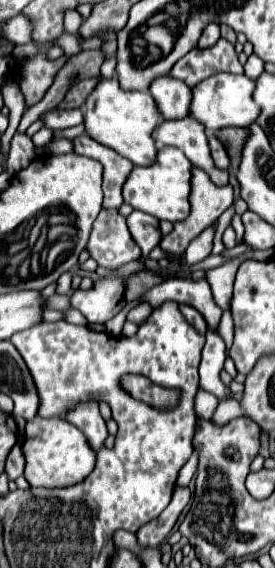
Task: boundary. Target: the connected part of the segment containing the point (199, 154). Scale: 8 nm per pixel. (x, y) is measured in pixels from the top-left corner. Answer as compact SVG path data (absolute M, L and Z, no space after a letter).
M187 116L181 120L163 120L159 124L159 130L155 130L155 140L161 144L175 146L187 154L193 166L205 170L215 186L225 186L229 180L227 170L219 170L213 164L213 158L209 154L207 136L203 132L203 126L195 122L195 118Z

